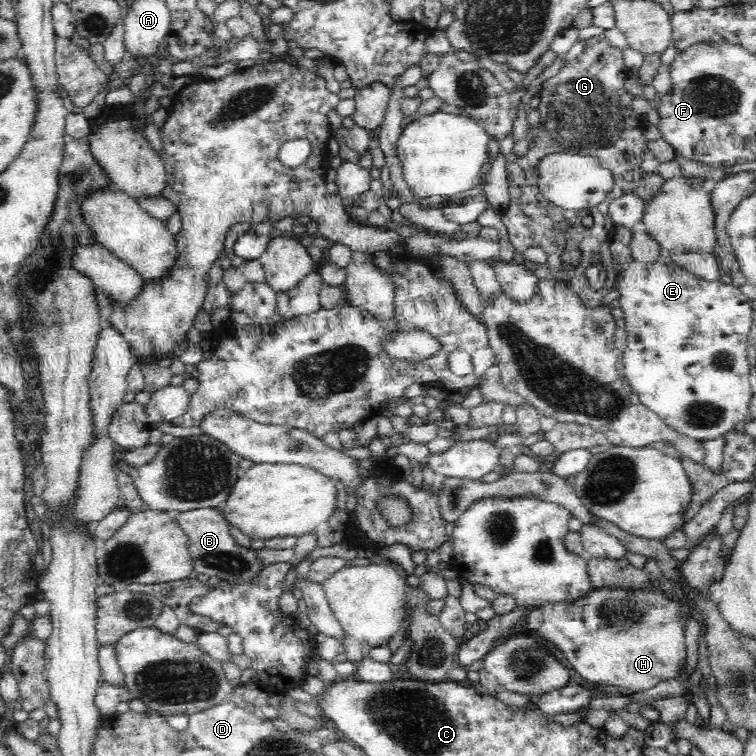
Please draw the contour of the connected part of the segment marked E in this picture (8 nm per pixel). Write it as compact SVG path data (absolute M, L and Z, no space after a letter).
M612 250L608 261L612 261L614 289L620 294L614 305L622 309L625 322L627 342L622 356L625 384L638 397L638 403L656 414L668 428L697 442L715 440L730 434L738 423L748 422L753 396L747 361L752 299L735 285L692 274L675 263L638 262Z

